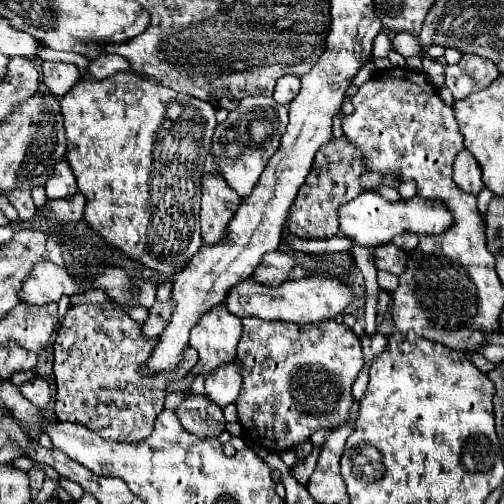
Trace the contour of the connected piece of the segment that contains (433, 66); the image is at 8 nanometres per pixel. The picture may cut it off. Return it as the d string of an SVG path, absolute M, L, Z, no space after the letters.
M422 56L422 62L424 62L424 74L426 78L436 86L436 88L442 88L444 86L444 66L428 56Z

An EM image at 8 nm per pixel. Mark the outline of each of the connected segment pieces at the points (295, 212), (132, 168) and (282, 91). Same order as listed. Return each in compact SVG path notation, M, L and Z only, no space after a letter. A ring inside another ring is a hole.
M346 136L332 138L326 142L314 158L312 172L308 174L306 182L302 184L294 204L290 206L288 214L288 230L300 238L330 238L340 230L338 222L338 208L350 200L354 200L358 194L362 194L366 188L360 184L360 176L368 174L368 166L364 162L362 150L354 146Z
M122 72L104 80L80 80L60 104L68 136L66 160L86 196L84 222L130 260L166 276L178 274L200 250L200 178L216 128L212 104Z
M282 76L276 84L276 90L274 90L274 98L288 106L300 92L300 78L298 76Z

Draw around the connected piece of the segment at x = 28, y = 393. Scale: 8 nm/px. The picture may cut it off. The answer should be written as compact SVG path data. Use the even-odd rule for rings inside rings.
M42 378L28 380L18 390L34 406L46 406L50 402L50 388L48 388L48 382L42 380Z

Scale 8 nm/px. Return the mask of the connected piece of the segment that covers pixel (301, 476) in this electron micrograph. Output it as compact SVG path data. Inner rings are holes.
M314 448L312 454L310 454L306 460L296 462L296 464L292 466L292 476L294 476L302 486L308 484L308 478L310 478L310 474L314 472L314 466L316 466L316 460L318 460L318 452L320 452L320 448Z

